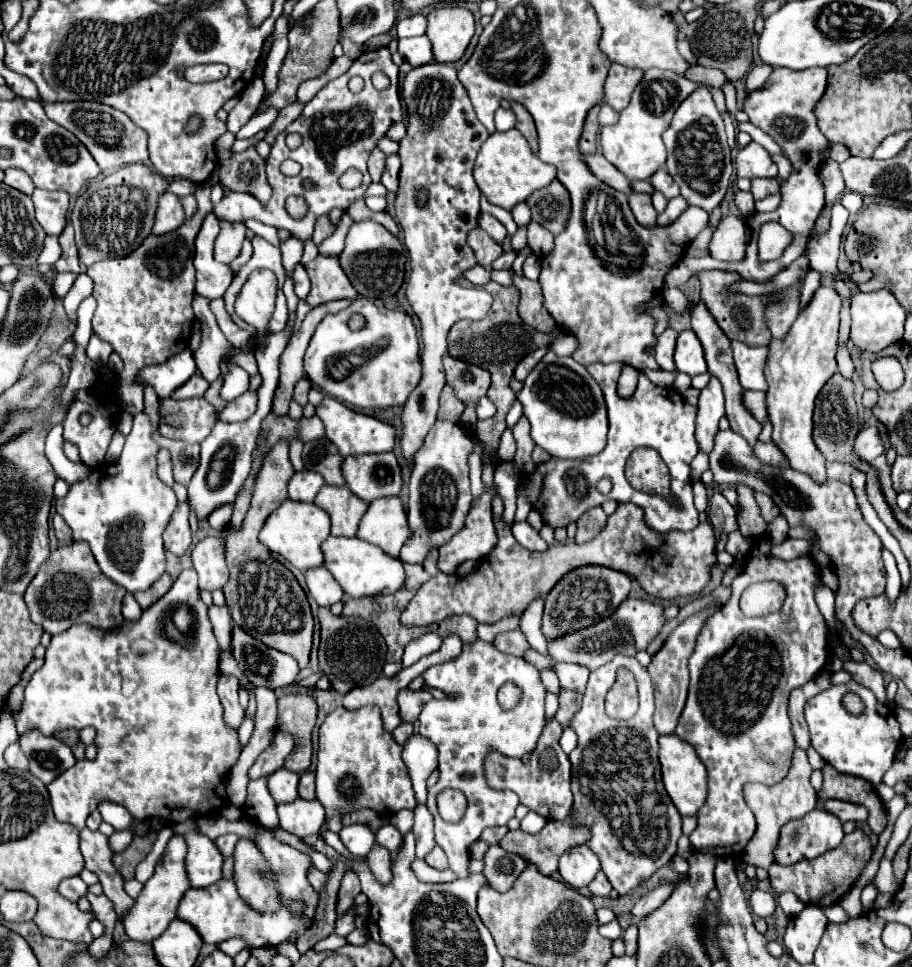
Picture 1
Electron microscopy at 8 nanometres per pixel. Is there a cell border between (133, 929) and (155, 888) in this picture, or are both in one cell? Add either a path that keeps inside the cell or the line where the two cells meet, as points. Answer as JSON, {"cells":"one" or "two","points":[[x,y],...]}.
{"cells":"one","points":[[142,907]]}

